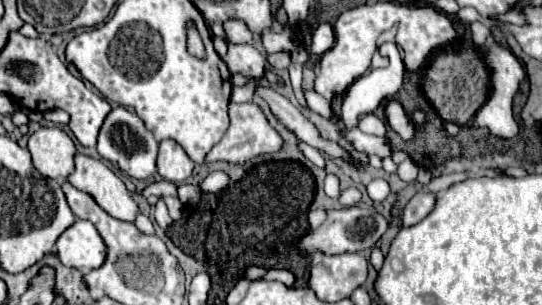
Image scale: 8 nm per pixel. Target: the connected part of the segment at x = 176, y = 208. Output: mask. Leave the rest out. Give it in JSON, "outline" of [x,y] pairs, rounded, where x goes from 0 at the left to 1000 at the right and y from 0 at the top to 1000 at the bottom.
{"outline":[[[314,643],[299,646],[299,652],[304,659],[310,679],[312,705],[315,708],[315,715],[321,725],[334,718],[338,685],[336,666],[327,649]]]}

